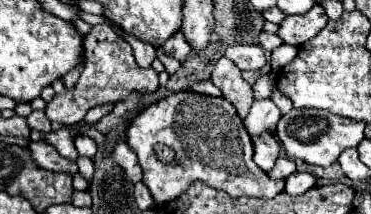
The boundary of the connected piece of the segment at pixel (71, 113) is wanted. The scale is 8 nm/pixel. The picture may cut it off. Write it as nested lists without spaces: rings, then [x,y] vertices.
[[[95,25],[89,35],[83,37],[83,47],[85,47],[85,69],[73,89],[73,93],[65,91],[61,95],[55,95],[51,103],[45,107],[45,115],[51,123],[61,123],[61,125],[73,125],[83,121],[85,113],[103,103],[117,103],[125,99],[131,91],[141,91],[141,93],[153,93],[159,87],[157,73],[149,69],[137,67],[133,59],[133,49],[131,45],[117,35],[109,25]]]

